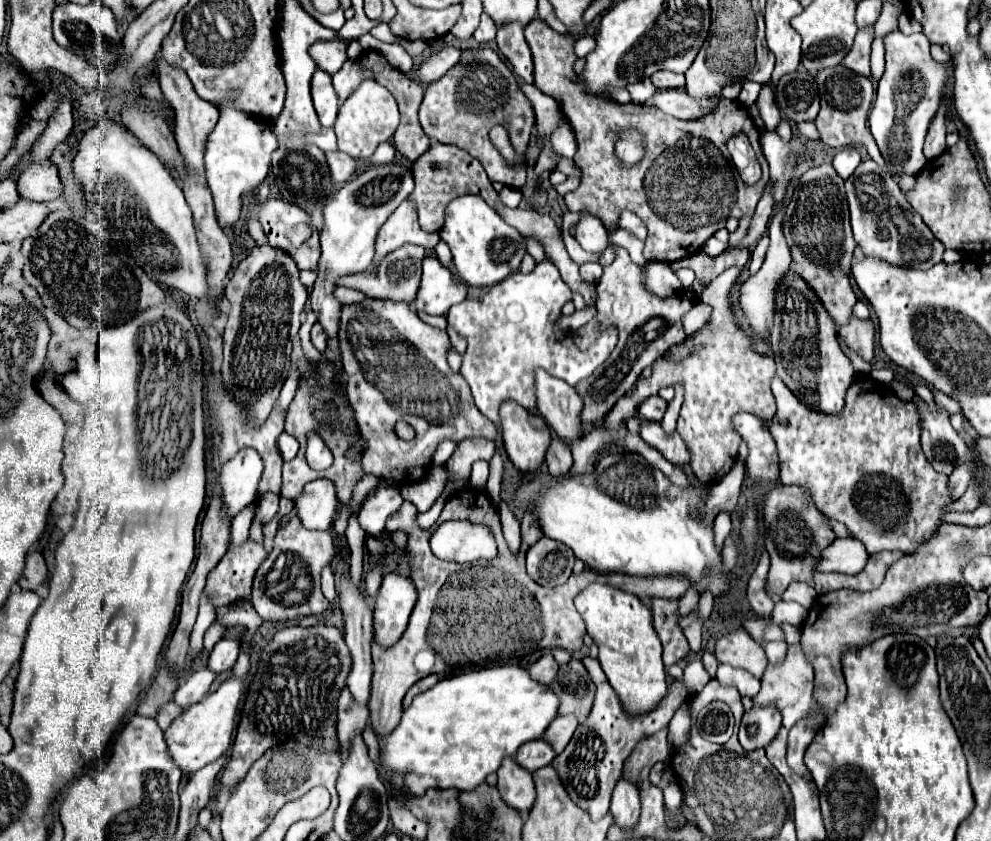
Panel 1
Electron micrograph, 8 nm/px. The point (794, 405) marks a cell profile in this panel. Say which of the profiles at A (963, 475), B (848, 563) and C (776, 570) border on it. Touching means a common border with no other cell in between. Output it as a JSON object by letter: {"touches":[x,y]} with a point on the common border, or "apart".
{"A":{"touches":[950,487]},"B":{"touches":[861,543]},"C":{"touches":[808,494]}}

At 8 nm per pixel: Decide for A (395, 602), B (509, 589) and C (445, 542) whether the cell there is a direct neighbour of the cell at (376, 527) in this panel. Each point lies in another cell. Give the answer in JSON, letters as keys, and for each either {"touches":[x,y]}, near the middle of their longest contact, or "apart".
{"A":"apart","B":{"touches":[393,514]},"C":"apart"}

